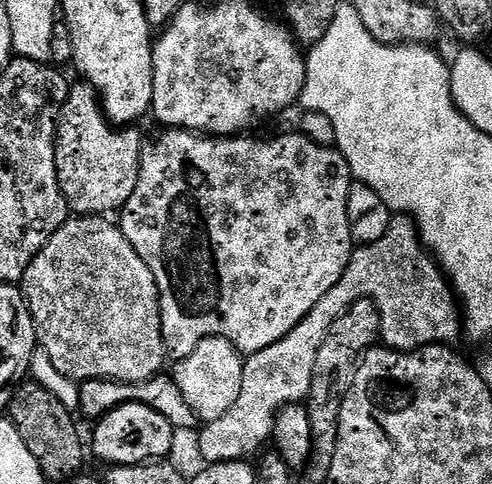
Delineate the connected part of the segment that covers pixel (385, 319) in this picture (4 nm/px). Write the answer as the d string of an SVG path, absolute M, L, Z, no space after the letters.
M403 215L393 216L386 235L382 235L378 243L359 246L353 252L342 279L338 279L338 283L334 283L334 287L330 287L330 291L318 299L314 311L310 311L310 315L306 315L306 319L302 319L302 323L298 323L298 327L294 327L286 339L278 339L278 343L266 347L266 351L258 351L245 360L242 391L238 391L234 407L230 407L222 419L209 421L203 426L204 430L199 430L200 457L205 466L251 458L251 453L259 454L265 448L263 445L267 446L271 442L276 416L288 405L307 402L310 379L314 379L314 359L318 359L318 347L322 347L322 339L330 335L330 327L334 327L340 318L348 314L348 308L354 302L367 300L373 301L380 312L380 341L398 353L411 353L413 349L427 345L451 346L456 343L452 341L462 337L462 309L448 278L444 276L444 270L424 248L415 221Z

